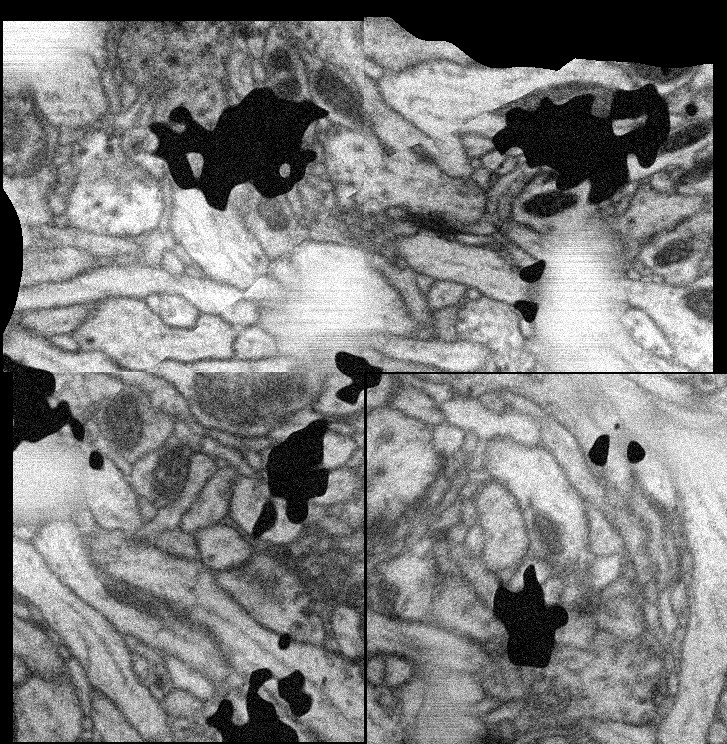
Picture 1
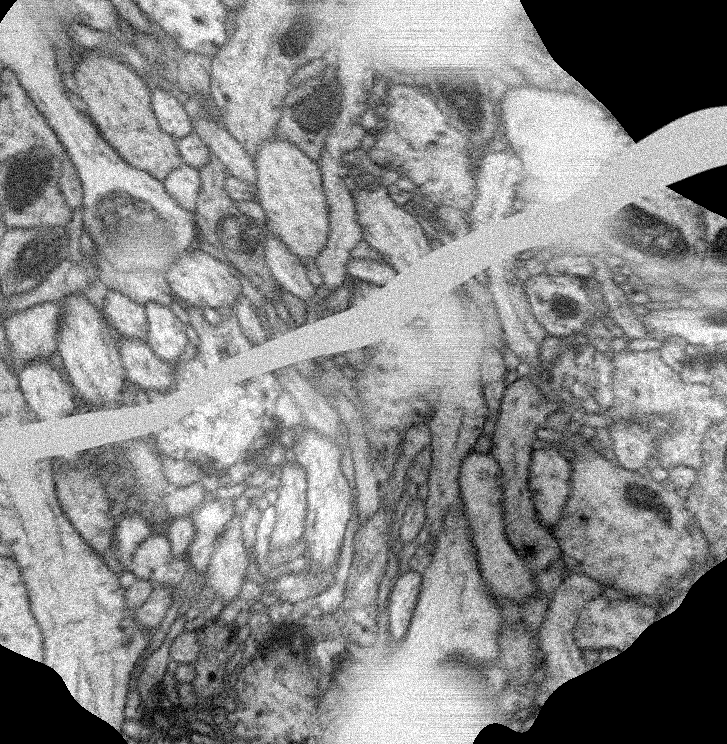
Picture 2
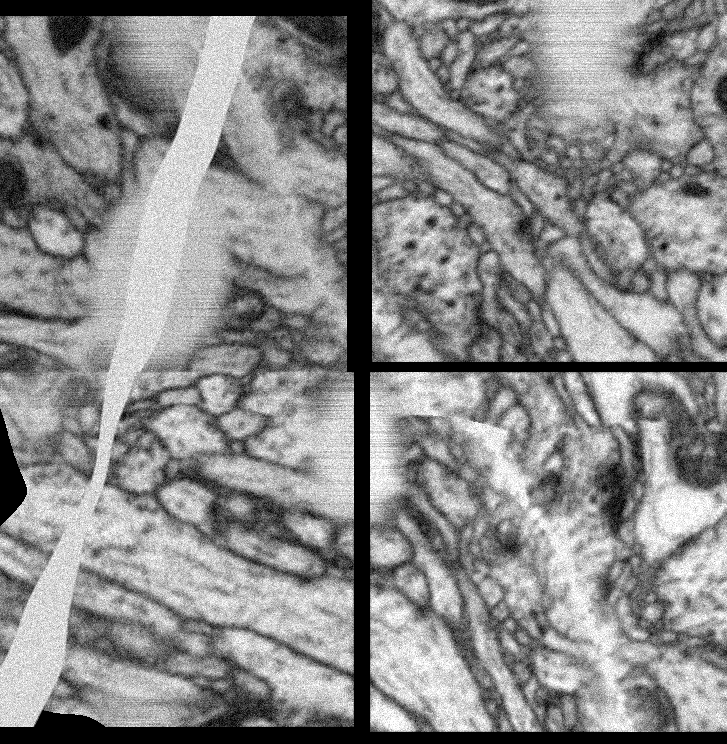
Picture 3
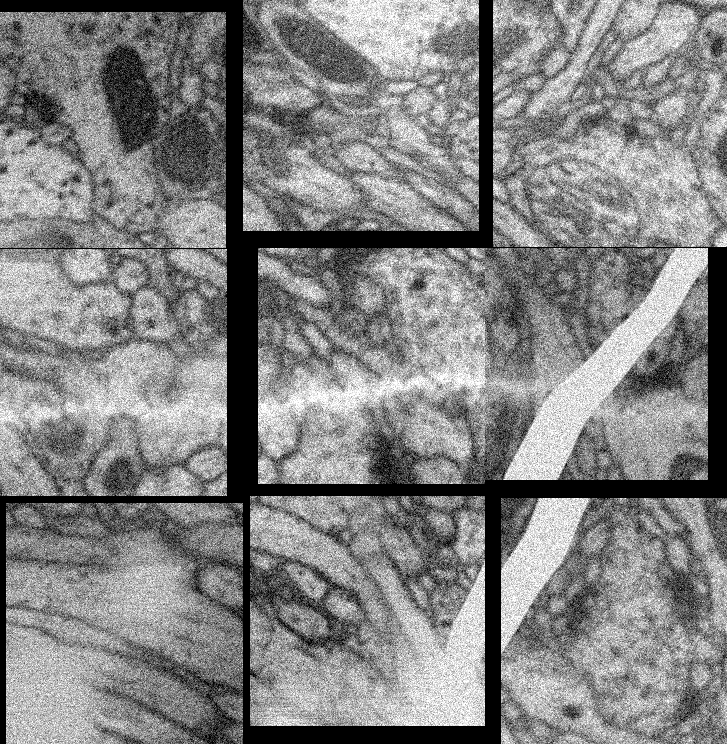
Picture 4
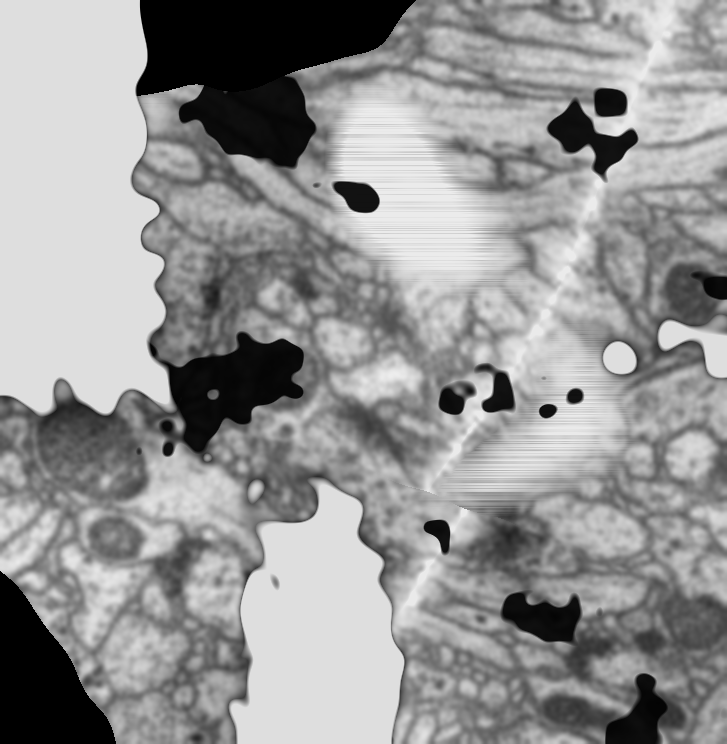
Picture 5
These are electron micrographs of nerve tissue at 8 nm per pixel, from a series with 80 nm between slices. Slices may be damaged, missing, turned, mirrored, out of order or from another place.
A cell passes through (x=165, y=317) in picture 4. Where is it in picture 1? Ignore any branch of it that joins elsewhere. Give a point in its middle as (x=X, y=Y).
(x=253, y=344)

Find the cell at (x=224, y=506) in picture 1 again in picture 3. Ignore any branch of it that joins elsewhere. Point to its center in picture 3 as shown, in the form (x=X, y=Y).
(x=143, y=472)

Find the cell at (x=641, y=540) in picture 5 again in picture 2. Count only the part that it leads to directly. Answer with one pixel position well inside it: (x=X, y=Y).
(x=290, y=190)

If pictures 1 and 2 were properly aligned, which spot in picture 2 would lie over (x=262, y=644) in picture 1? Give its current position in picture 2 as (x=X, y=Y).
(x=48, y=522)

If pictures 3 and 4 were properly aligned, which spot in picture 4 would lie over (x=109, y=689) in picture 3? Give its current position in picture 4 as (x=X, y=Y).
(x=138, y=738)

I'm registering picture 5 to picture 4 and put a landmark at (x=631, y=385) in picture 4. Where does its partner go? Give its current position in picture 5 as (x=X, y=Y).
(x=204, y=543)

